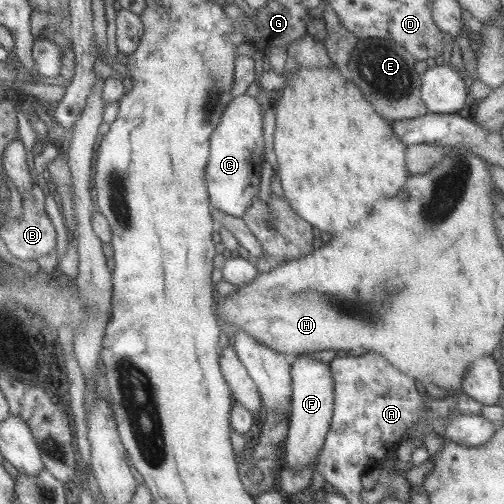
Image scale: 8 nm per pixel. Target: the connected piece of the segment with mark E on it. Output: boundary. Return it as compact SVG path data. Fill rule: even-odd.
M361 39L351 51L344 71L355 83L374 111L386 119L405 120L428 112L420 99L422 76L415 72L415 59L403 47L389 39Z

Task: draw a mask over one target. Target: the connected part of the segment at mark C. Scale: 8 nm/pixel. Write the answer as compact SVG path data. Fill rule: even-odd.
M243 93L225 106L219 124L209 136L209 158L205 166L205 186L211 208L241 217L257 196L263 162L263 110L255 97Z

